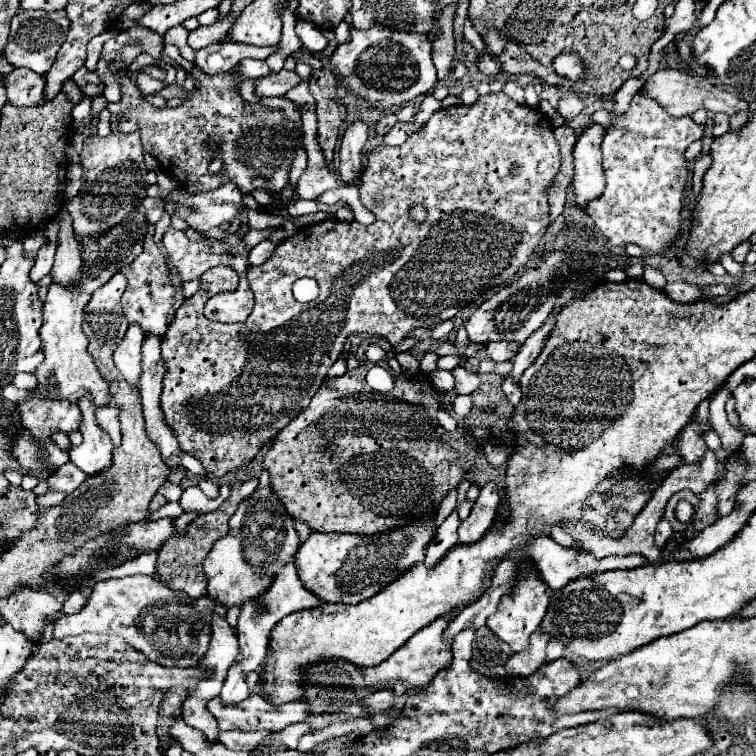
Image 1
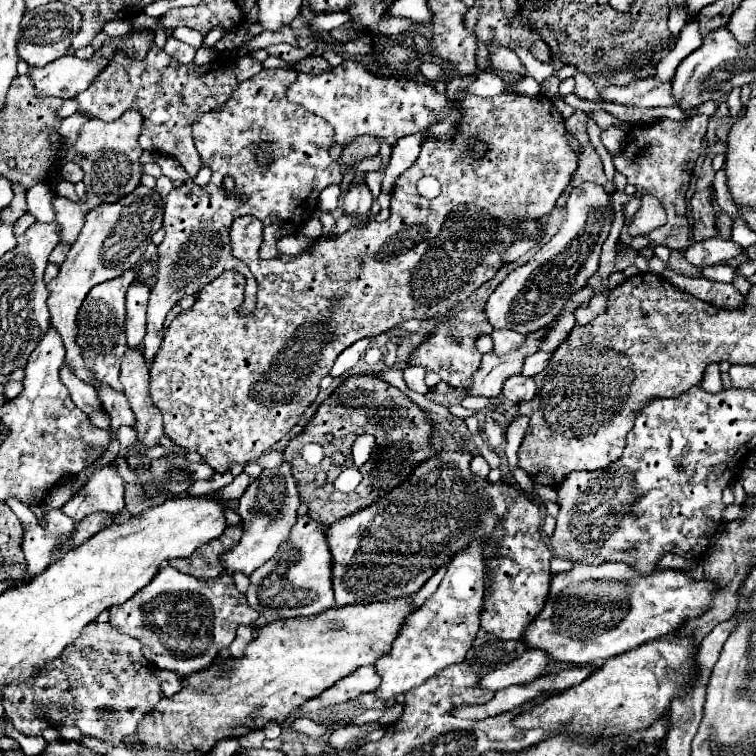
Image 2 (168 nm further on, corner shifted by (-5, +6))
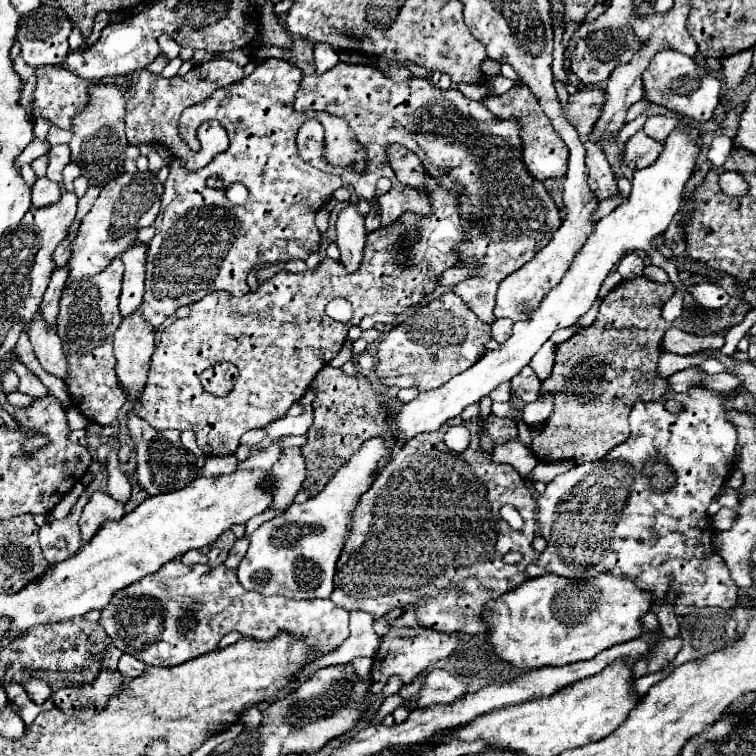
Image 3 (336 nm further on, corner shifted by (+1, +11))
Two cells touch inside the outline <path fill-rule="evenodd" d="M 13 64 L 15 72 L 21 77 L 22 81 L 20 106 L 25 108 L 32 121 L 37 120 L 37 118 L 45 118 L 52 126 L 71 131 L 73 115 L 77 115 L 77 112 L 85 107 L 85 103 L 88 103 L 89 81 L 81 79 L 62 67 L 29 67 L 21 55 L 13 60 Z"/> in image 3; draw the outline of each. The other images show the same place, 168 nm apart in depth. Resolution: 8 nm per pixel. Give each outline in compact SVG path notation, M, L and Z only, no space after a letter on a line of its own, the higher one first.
M21 55L13 60L15 72L21 77L22 95L20 106L25 108L28 115L32 115L31 104L33 102L33 92L36 87L36 68L29 67Z
M40 66L36 68L36 87L33 92L33 102L31 104L32 121L37 118L45 118L52 126L57 126L62 130L71 131L71 119L73 115L80 112L85 103L88 103L88 87L90 83L86 79L81 79L73 72L62 67Z

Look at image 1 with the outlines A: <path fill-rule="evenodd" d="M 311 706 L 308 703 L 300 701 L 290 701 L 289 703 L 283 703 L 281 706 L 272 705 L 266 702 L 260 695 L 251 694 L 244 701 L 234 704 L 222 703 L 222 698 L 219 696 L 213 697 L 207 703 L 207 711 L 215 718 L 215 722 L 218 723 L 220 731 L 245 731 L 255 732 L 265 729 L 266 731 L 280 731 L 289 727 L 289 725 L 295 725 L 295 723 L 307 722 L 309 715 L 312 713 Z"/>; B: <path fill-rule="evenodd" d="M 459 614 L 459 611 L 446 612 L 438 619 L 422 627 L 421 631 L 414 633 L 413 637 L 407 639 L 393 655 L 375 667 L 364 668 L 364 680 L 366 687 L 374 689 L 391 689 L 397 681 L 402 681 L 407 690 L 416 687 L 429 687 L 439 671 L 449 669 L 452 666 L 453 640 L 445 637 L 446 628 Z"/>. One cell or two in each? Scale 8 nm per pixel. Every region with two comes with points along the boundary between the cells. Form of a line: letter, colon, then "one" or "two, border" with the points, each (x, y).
A: one
B: one

